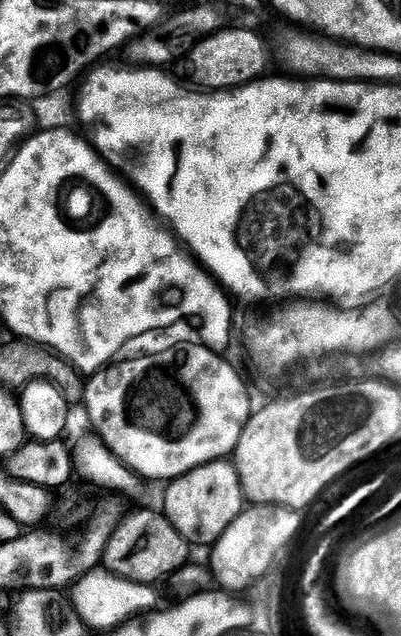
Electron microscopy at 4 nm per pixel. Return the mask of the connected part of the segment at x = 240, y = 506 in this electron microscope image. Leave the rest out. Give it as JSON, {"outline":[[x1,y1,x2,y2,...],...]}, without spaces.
{"outline":[[230,460,211,461,207,465,197,467,189,471,183,477,174,478,166,486,165,503,163,513,167,517,166,524,178,531,182,537,192,546,207,545,214,546,219,540,219,536,239,518,240,513,244,512,245,498,243,495,243,484,239,482,239,473]]}

